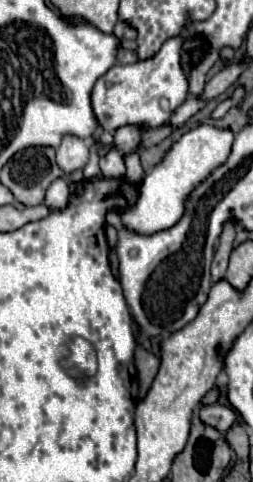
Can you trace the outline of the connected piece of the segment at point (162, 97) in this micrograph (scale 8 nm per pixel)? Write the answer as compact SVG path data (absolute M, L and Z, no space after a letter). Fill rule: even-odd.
M173 36L161 46L161 50L155 56L139 60L135 64L115 64L105 76L97 80L91 94L91 102L99 126L103 130L99 136L101 146L109 146L113 142L113 130L119 126L143 124L157 128L165 124L171 112L187 98L189 78L181 64L183 42L183 36Z

